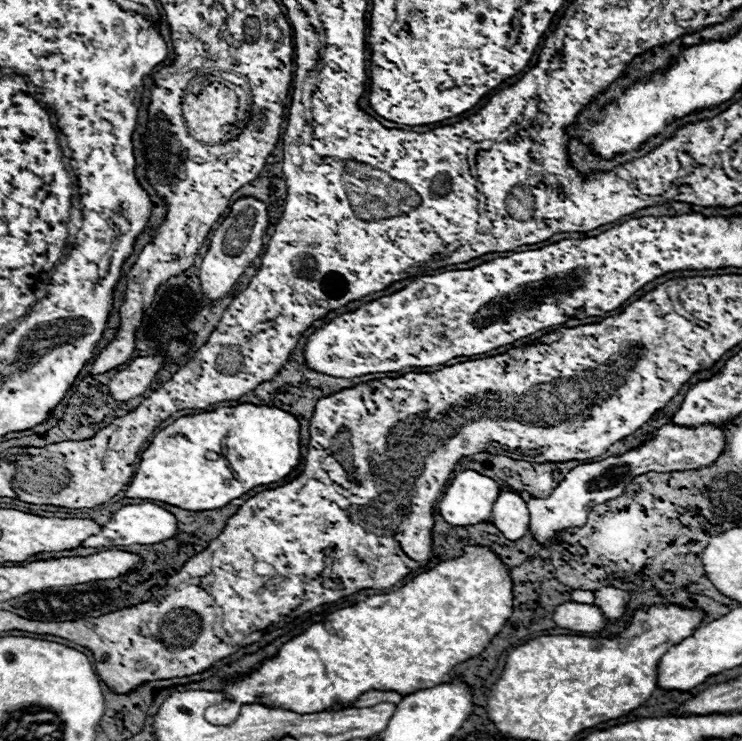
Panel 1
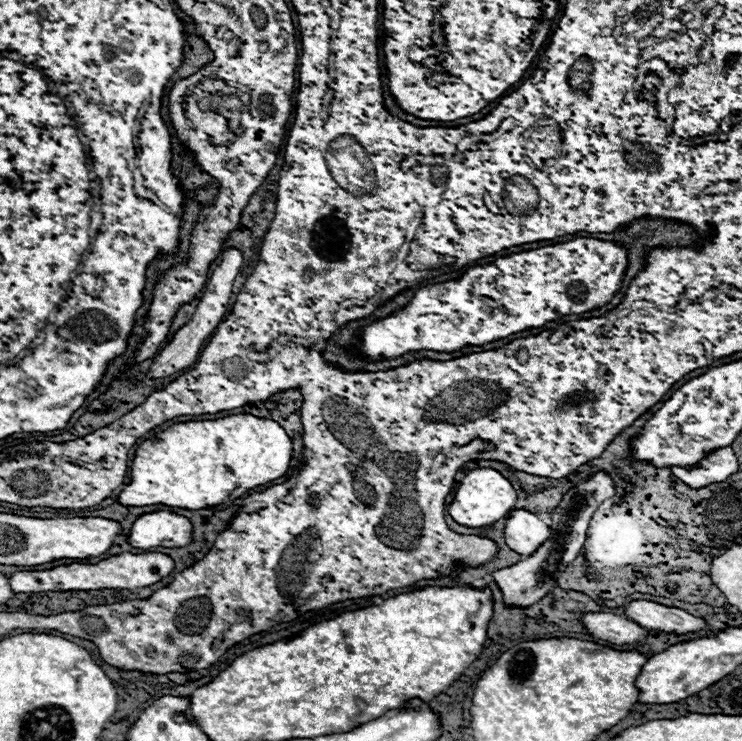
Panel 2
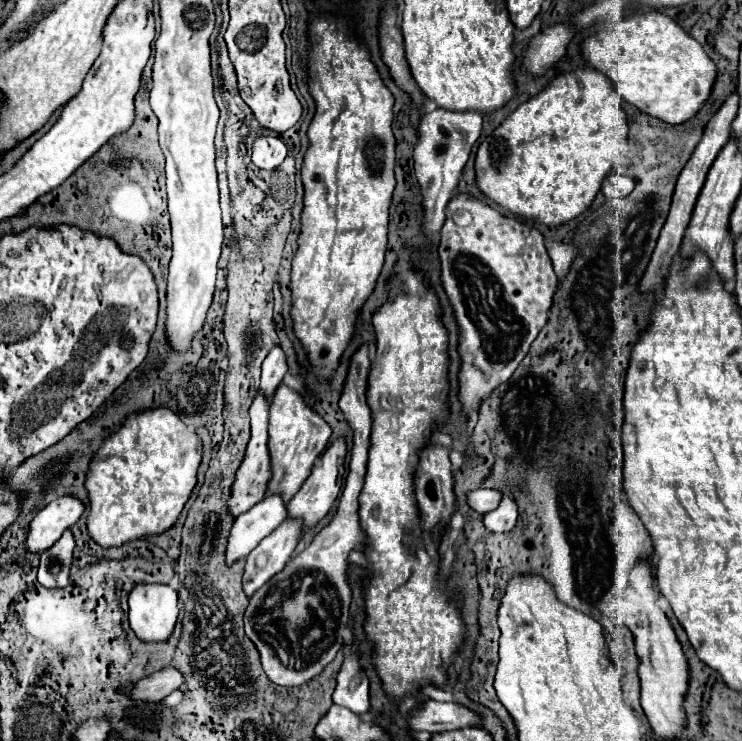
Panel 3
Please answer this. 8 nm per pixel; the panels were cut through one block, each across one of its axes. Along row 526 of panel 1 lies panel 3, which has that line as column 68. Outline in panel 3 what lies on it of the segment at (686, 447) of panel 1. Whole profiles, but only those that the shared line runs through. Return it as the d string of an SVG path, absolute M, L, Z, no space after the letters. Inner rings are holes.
M66 530L52 548L40 554L38 582L42 586L64 588L68 584L68 570L72 566L72 550L74 550L74 538L72 538L72 532Z

